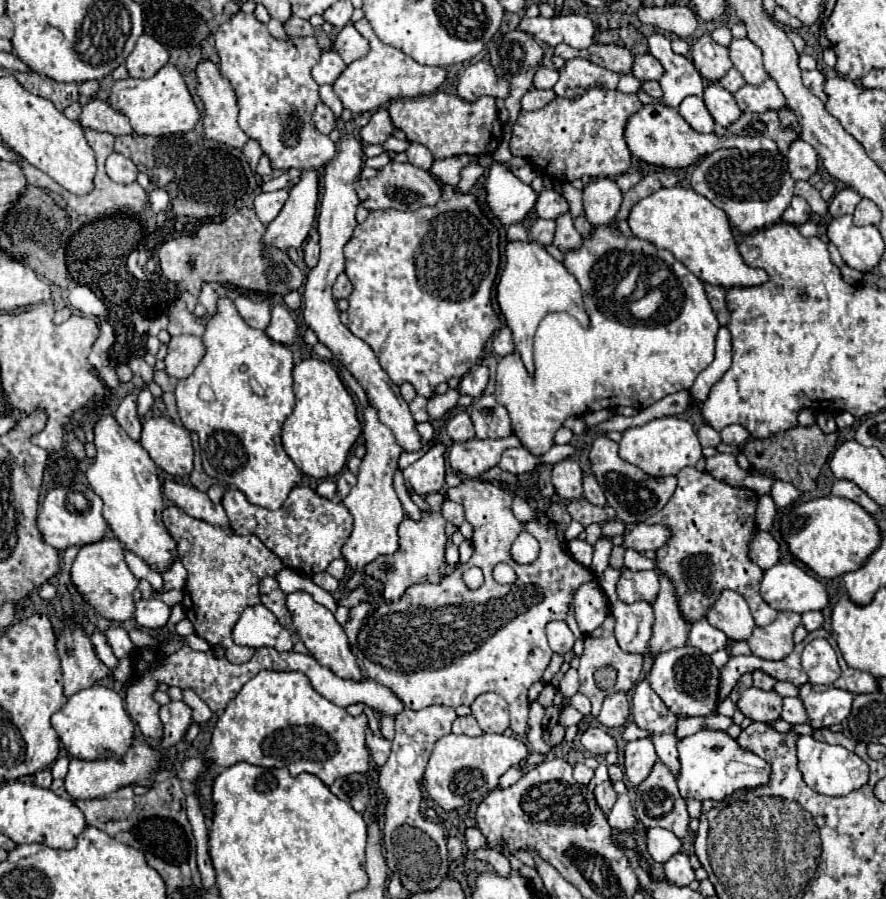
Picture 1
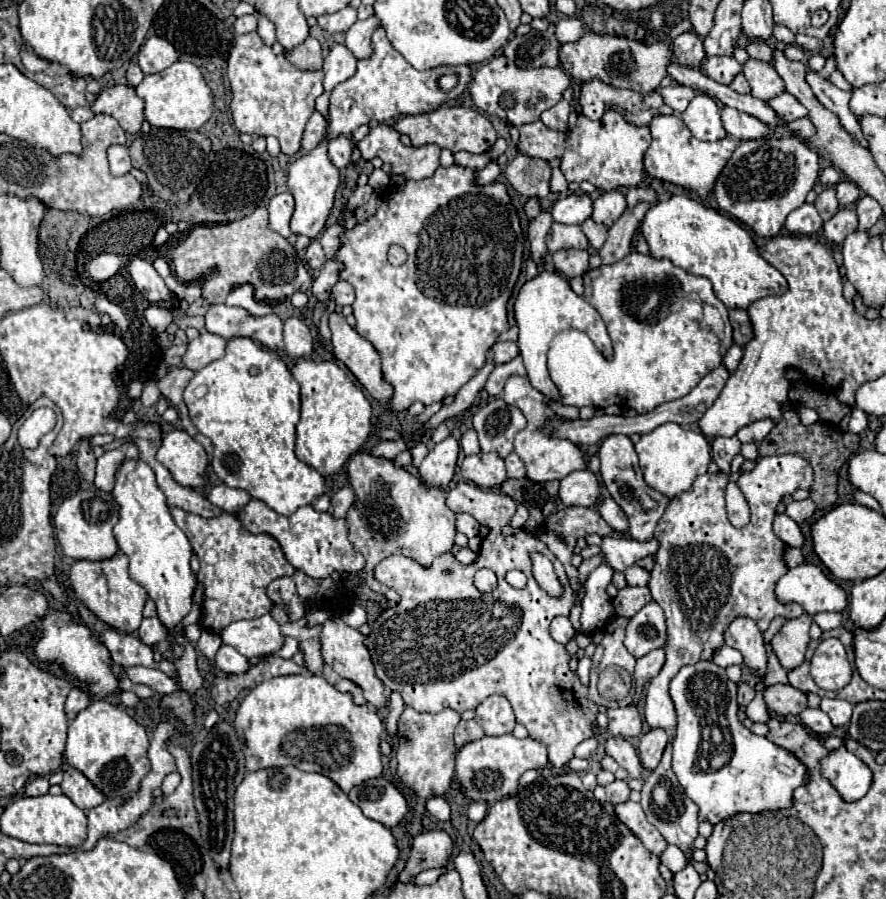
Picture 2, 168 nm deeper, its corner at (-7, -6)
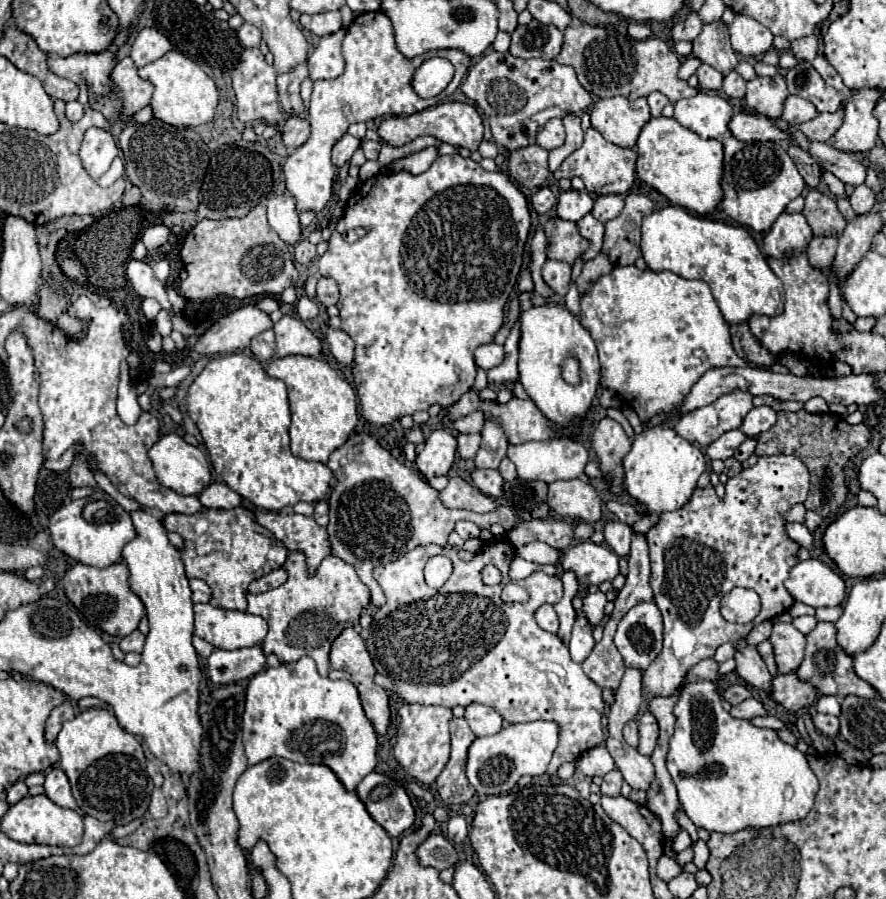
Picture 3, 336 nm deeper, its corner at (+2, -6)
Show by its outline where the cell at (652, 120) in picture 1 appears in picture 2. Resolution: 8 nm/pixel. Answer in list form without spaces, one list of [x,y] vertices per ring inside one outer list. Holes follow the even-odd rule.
[[[655,115],[653,121],[649,123],[651,129],[651,145],[645,151],[645,171],[651,177],[657,177],[661,181],[669,181],[687,189],[693,189],[699,197],[705,197],[711,193],[711,187],[719,175],[719,171],[725,167],[727,159],[731,153],[739,147],[739,139],[735,137],[725,137],[715,143],[709,141],[699,141],[697,137],[691,135],[687,125],[679,115]]]

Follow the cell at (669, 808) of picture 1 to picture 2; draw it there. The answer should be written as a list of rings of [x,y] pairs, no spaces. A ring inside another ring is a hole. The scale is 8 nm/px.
[[[667,745],[663,759],[655,771],[645,779],[641,789],[641,807],[647,815],[647,821],[659,829],[659,833],[665,837],[667,843],[679,845],[685,853],[693,849],[693,841],[699,835],[699,807],[687,799],[683,787],[679,787],[679,781],[671,769],[671,745]]]

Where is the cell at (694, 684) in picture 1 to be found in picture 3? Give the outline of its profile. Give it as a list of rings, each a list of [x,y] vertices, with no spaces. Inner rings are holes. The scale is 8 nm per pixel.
[[[698,681],[698,683],[690,683],[686,687],[680,689],[680,701],[676,703],[674,707],[674,715],[678,717],[676,721],[676,731],[670,739],[670,749],[668,749],[668,771],[672,775],[672,781],[678,789],[678,797],[680,797],[680,803],[684,807],[684,811],[688,813],[688,817],[694,821],[696,827],[704,827],[708,829],[710,833],[712,831],[718,831],[718,833],[736,833],[736,831],[742,831],[746,827],[750,829],[764,829],[764,827],[776,827],[780,823],[790,823],[790,821],[798,821],[798,819],[804,819],[808,815],[808,811],[812,809],[814,805],[814,797],[818,793],[818,779],[816,775],[812,773],[810,765],[808,765],[808,759],[802,751],[798,751],[796,747],[784,743],[780,737],[778,737],[778,731],[776,729],[762,729],[762,727],[756,727],[752,725],[750,721],[746,719],[736,719],[732,717],[728,711],[724,711],[722,707],[722,697],[720,693],[716,691],[716,685],[712,681]]]

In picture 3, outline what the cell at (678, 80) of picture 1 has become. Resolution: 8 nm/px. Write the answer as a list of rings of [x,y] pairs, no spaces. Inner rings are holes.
[[[652,93],[652,95],[648,97],[648,105],[650,105],[652,117],[660,117],[660,111],[662,111],[662,107],[664,107],[666,103],[670,103],[670,101],[666,99],[666,95],[662,95],[662,93]]]

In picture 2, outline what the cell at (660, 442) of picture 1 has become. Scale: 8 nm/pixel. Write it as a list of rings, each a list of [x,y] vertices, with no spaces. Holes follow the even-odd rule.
[[[665,423],[655,431],[641,435],[641,439],[635,443],[635,451],[639,455],[639,465],[645,465],[645,483],[667,497],[675,497],[683,491],[689,491],[695,475],[705,473],[711,461],[709,443],[703,437],[703,433],[683,429],[677,423]]]

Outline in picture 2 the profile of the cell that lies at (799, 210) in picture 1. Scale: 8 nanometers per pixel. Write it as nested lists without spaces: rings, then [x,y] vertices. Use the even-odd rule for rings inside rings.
[[[803,203],[799,209],[789,213],[785,227],[793,235],[815,235],[821,231],[823,219],[819,217],[813,203]]]

